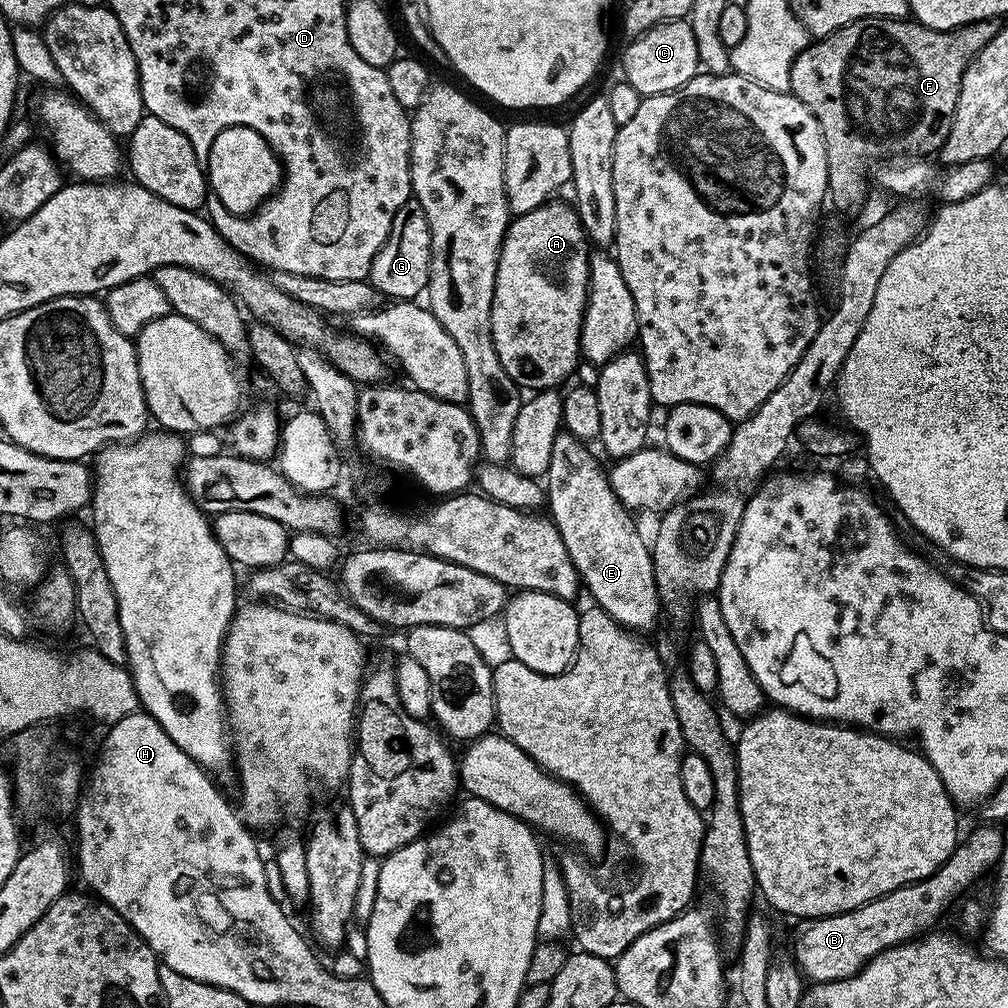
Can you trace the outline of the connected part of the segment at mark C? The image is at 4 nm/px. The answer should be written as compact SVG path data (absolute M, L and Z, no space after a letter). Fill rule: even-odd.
M687 19L666 22L646 30L646 34L627 41L624 48L623 83L634 86L641 98L654 94L666 94L684 88L701 71L698 58L698 42Z

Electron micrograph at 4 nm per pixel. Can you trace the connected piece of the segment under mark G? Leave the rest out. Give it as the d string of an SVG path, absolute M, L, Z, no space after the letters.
M409 198L404 205L394 214L394 222L390 226L390 234L378 250L374 262L370 266L368 280L376 287L381 297L397 300L415 301L416 296L425 291L428 286L428 275L432 265L432 235L430 234L430 222L426 222L426 214L422 206Z

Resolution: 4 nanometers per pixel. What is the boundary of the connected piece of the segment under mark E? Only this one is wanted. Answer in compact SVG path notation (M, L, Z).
M561 430L554 438L554 450L550 450L550 466L546 473L546 509L552 525L558 530L562 542L566 546L566 554L570 554L570 562L580 575L580 583L593 596L595 607L600 608L614 622L623 628L635 630L637 633L647 633L657 627L656 619L660 616L662 601L660 591L656 589L654 566L649 545L644 544L644 536L636 529L632 521L633 513L625 509L623 502L611 488L609 473L596 461L585 441L571 436L566 430Z

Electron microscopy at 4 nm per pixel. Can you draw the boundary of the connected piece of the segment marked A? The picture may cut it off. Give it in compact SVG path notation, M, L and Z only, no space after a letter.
M549 202L538 206L529 212L519 213L509 223L504 241L498 254L498 270L496 271L496 281L494 282L494 302L492 303L492 341L494 350L498 354L498 362L502 362L502 370L515 382L522 390L556 390L560 383L571 374L576 368L576 363L581 363L582 353L580 350L580 331L584 321L584 307L588 305L588 262L590 259L590 241L582 222L578 218L575 207L571 203L556 204Z

